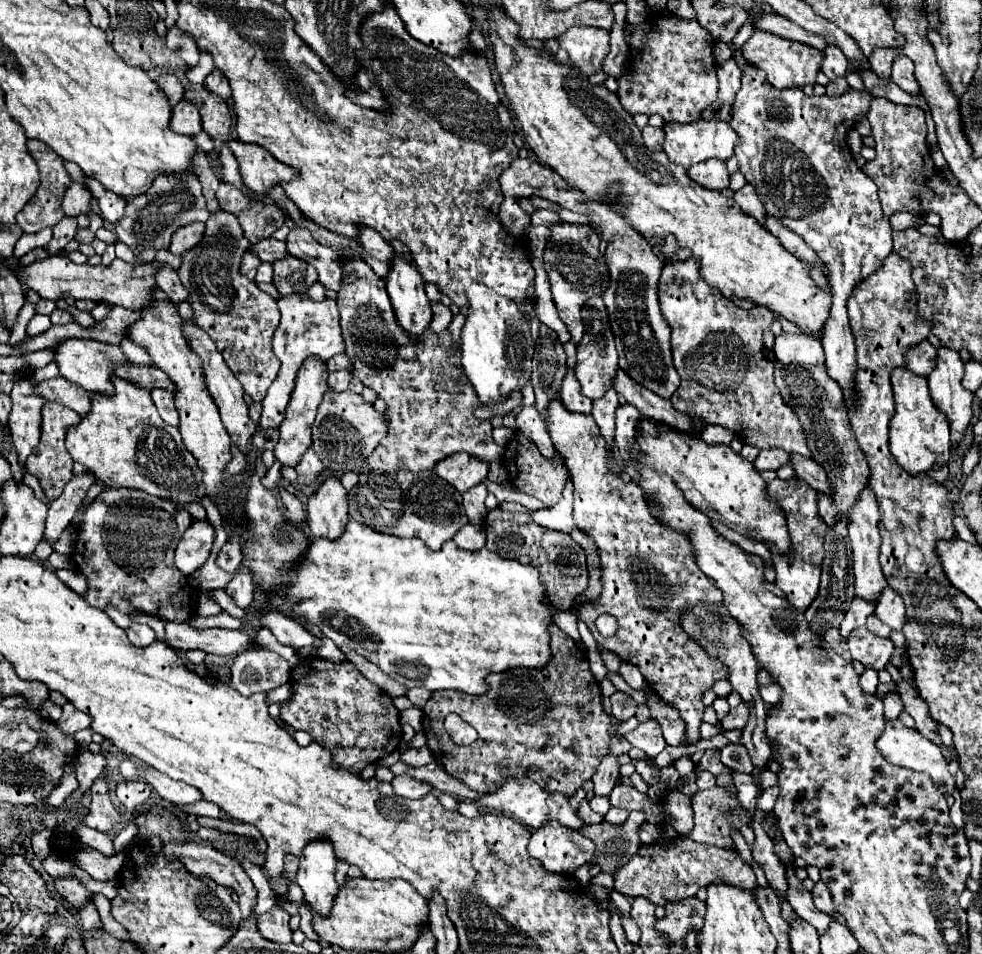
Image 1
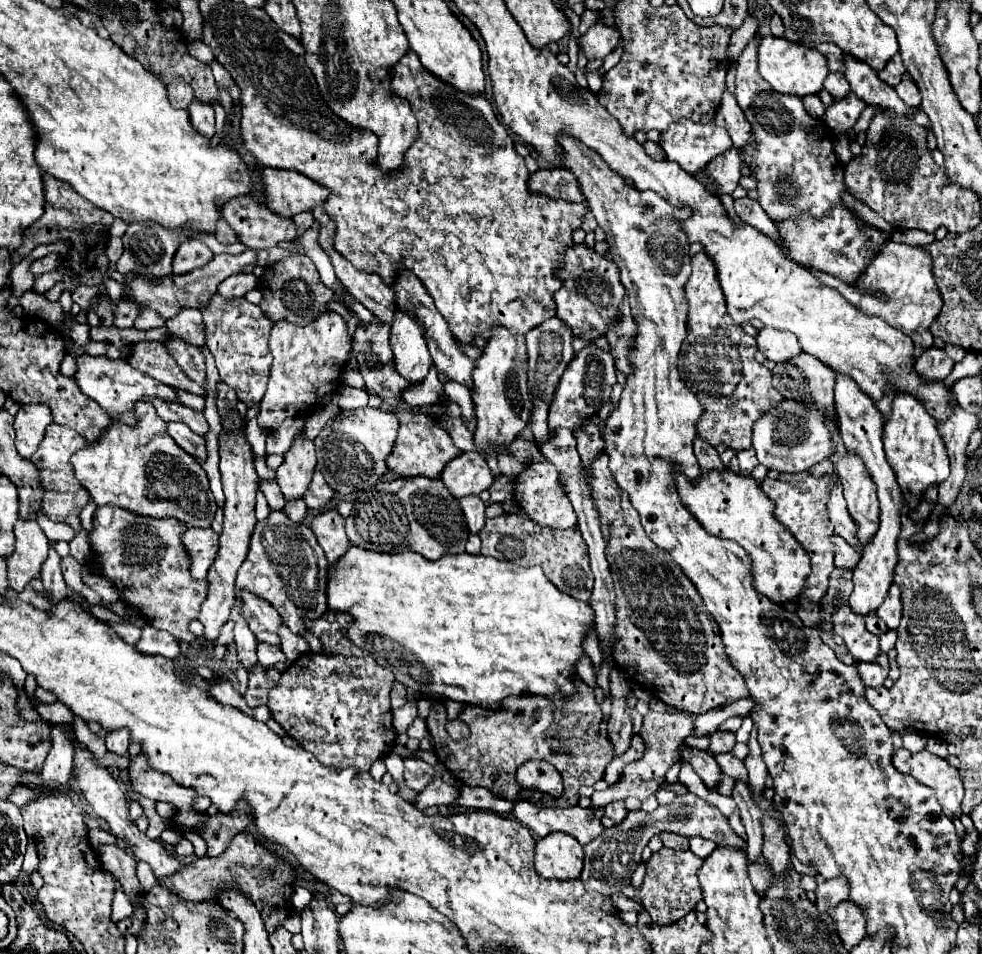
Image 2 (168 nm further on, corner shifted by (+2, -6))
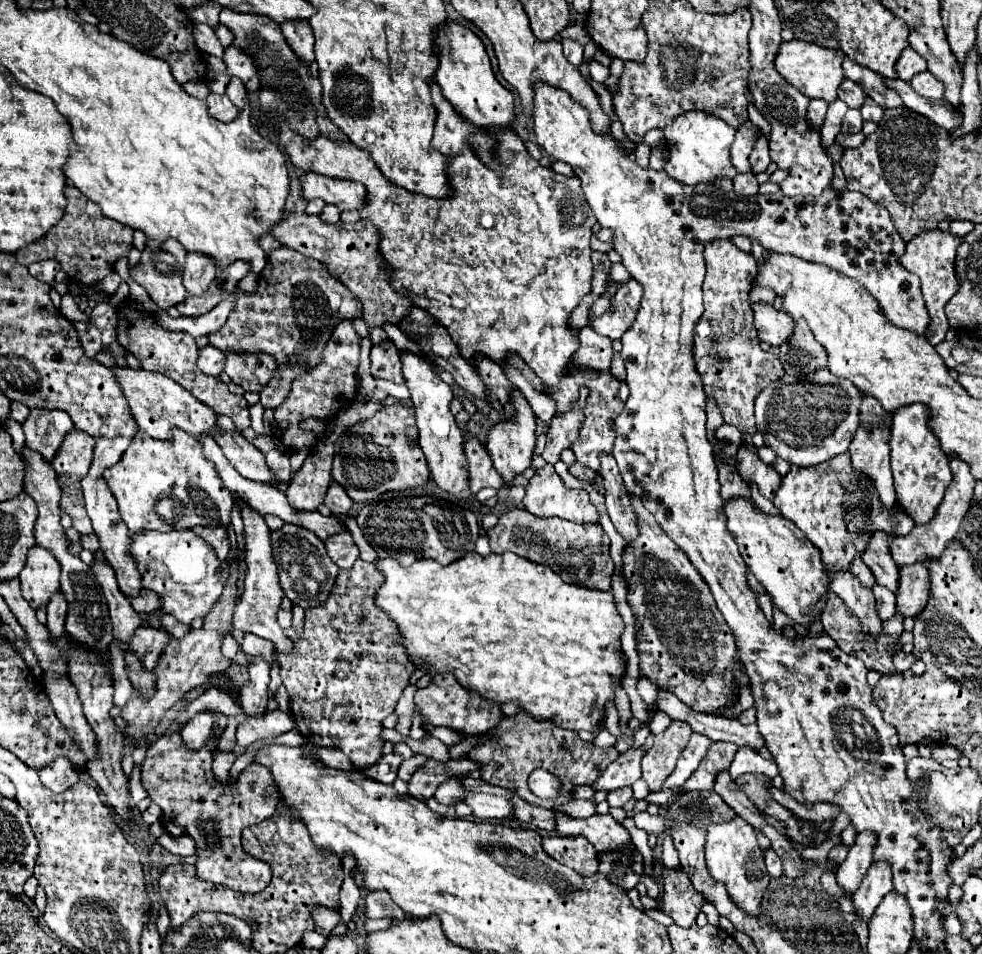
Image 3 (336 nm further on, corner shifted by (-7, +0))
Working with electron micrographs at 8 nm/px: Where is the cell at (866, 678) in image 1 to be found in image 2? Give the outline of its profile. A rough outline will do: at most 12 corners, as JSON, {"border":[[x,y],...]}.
{"border":[[859,663],[867,687],[879,687],[887,679],[887,669],[879,663]]}

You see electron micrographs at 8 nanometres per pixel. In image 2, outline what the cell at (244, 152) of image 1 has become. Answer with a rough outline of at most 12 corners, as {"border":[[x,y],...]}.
{"border":[[261,169],[273,213],[323,205],[329,189],[297,171]]}

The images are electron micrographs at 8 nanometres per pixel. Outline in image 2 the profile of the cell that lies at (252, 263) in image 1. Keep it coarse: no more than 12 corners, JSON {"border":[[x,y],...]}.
{"border":[[253,273],[227,277],[217,293],[231,301],[255,289]]}

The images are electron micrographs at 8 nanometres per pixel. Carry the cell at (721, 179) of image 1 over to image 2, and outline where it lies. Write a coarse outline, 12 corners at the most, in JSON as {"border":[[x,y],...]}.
{"border":[[729,149],[715,157],[699,183],[719,183],[733,193],[741,179],[741,155]]}

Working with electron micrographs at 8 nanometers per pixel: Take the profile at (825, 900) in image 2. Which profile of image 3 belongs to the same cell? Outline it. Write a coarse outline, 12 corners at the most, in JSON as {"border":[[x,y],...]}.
{"border":[[870,831],[856,837],[838,865],[836,881],[848,895],[858,891],[872,865]]}

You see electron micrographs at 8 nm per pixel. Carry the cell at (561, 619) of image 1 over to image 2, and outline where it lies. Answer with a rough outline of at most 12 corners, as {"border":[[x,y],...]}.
{"border":[[587,655],[577,661],[579,677],[595,689],[595,673]]}

